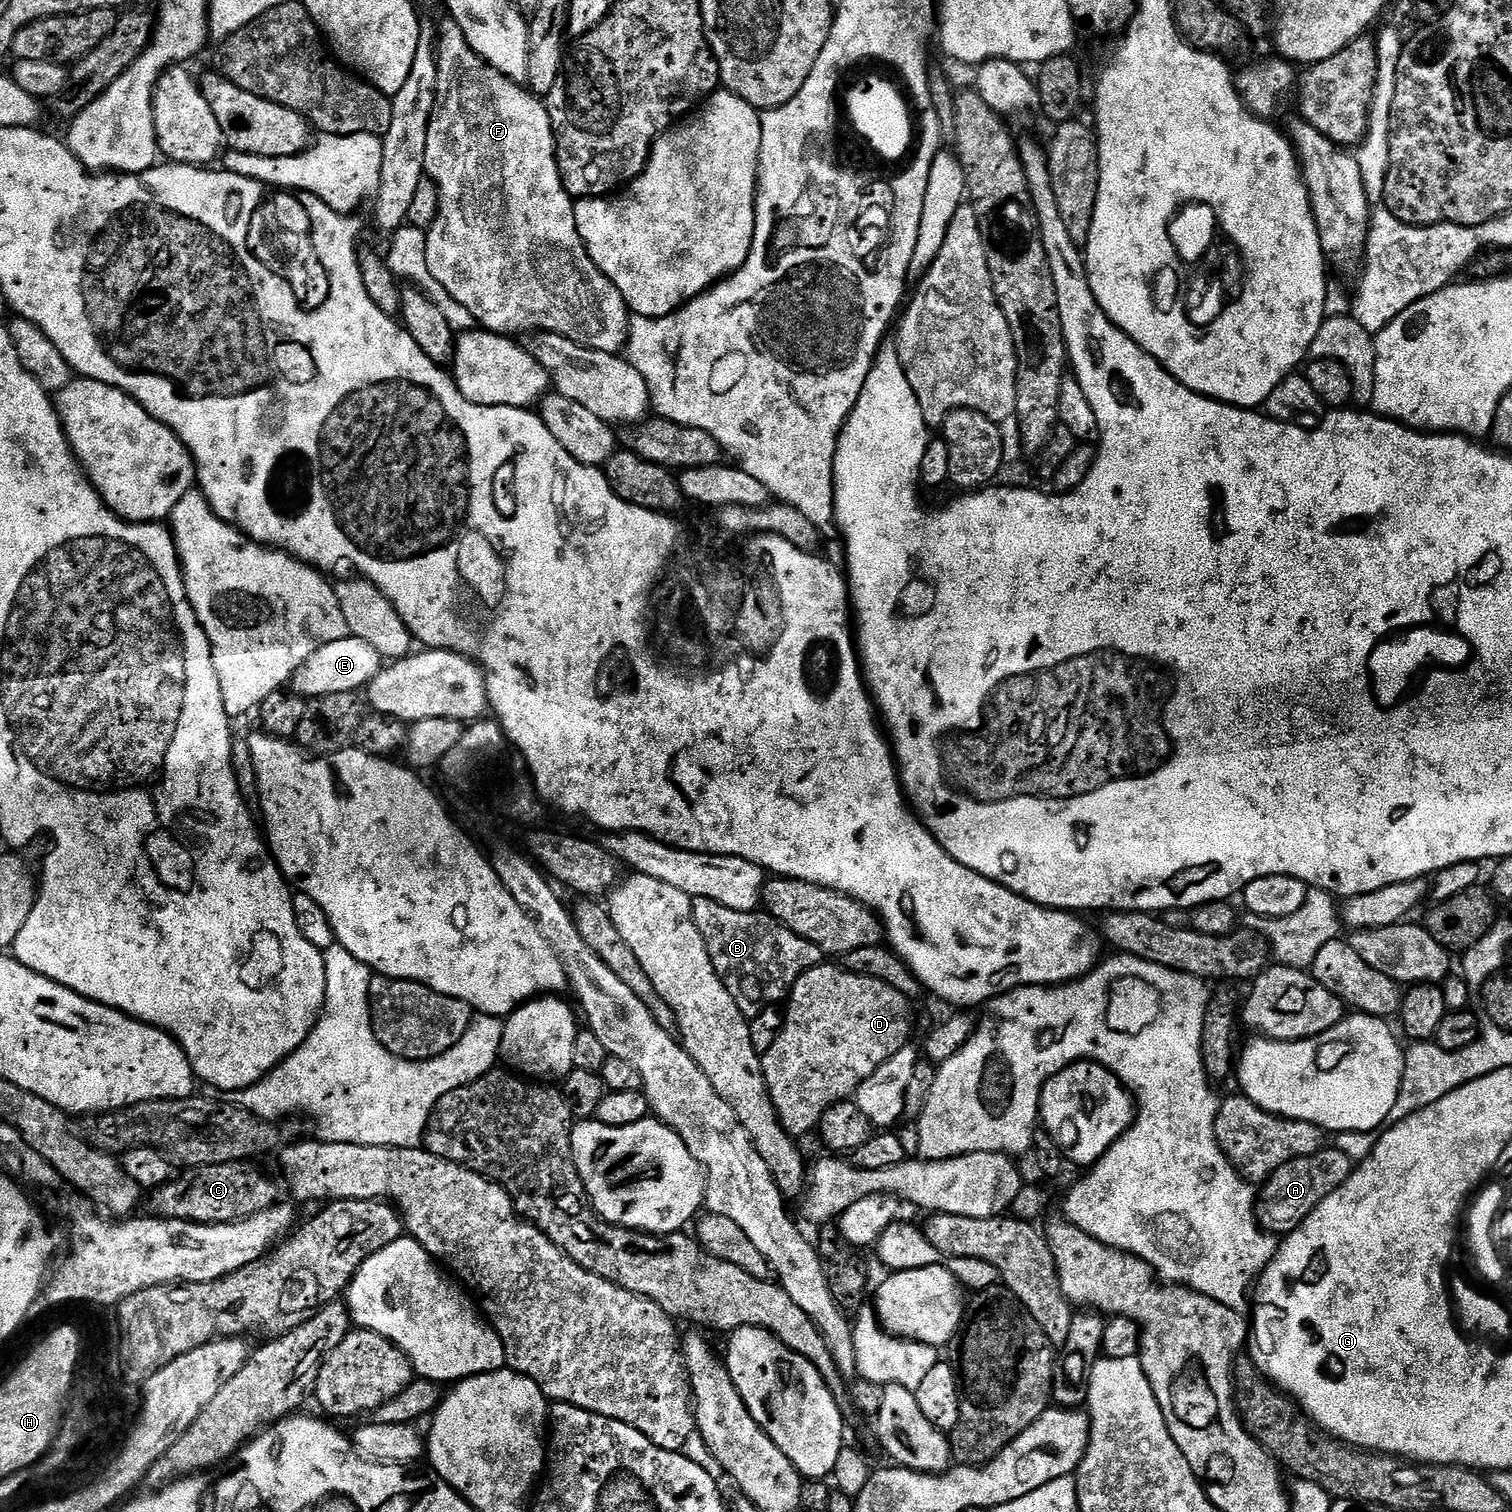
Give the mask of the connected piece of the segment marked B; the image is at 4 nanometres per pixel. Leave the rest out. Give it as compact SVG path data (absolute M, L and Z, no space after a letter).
M695 898L692 901L692 913L694 922L706 942L716 973L728 985L728 991L741 1001L753 1000L756 1006L779 1005L787 1001L798 977L806 970L816 968L825 959L826 953L817 944L794 934L789 928L773 920L771 916L761 914L759 911L739 912L730 910L713 900Z

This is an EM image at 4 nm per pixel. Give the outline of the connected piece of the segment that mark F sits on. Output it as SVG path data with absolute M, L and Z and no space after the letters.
M445 18L438 24L438 82L436 83L436 105L430 118L430 126L426 134L426 166L427 179L436 183L440 190L440 209L438 218L427 229L428 242L426 244L426 260L430 265L430 274L442 282L446 294L450 294L453 305L465 308L479 327L485 332L494 332L498 336L519 337L519 332L539 334L553 332L559 336L570 338L584 348L593 348L599 352L625 351L628 342L628 326L630 323L630 309L622 294L598 270L598 266L588 257L586 246L576 229L573 197L564 189L564 180L560 177L560 163L556 161L556 135L552 129L552 119L548 113L549 105L543 99L537 98L521 86L517 81L506 78L498 70L494 70L468 45L462 30L451 18Z

